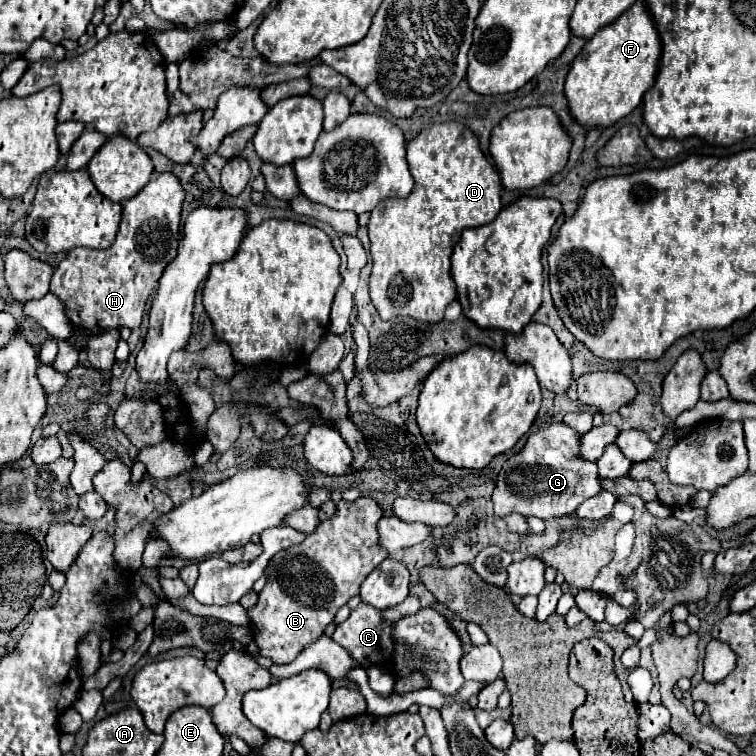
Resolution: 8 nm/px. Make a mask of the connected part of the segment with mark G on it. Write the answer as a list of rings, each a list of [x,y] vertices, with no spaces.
[[[551,423],[543,429],[539,429],[537,433],[529,435],[525,447],[513,455],[503,469],[499,471],[499,479],[497,479],[497,487],[493,491],[493,511],[499,517],[511,515],[511,513],[519,513],[523,517],[539,517],[539,519],[553,519],[553,517],[565,517],[565,515],[573,515],[577,505],[583,503],[585,499],[597,495],[603,491],[601,485],[601,477],[599,477],[599,469],[595,461],[585,461],[581,459],[581,433],[569,429],[565,423]]]

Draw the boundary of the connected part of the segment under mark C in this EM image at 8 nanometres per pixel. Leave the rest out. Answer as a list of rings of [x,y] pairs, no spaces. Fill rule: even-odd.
[[[409,595],[407,601],[403,601],[403,605],[395,605],[387,611],[379,611],[367,603],[359,603],[357,609],[351,611],[349,619],[341,625],[337,625],[335,633],[333,633],[333,641],[343,645],[351,657],[355,657],[355,661],[361,665],[361,667],[369,667],[369,665],[391,665],[393,661],[393,641],[391,641],[391,629],[395,625],[395,621],[399,621],[399,617],[405,617],[405,615],[411,615],[411,613],[417,613],[419,611],[419,601],[417,597]]]

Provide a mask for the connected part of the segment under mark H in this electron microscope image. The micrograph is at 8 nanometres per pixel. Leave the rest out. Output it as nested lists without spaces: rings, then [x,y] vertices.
[[[159,173],[155,175],[141,193],[127,199],[123,203],[123,217],[119,225],[119,233],[115,243],[105,251],[93,249],[73,249],[67,257],[57,265],[51,277],[51,293],[59,297],[65,307],[65,315],[73,329],[83,329],[89,335],[99,335],[107,329],[137,329],[143,319],[143,309],[149,295],[157,289],[159,277],[163,269],[177,257],[179,247],[179,219],[181,219],[181,205],[185,199],[185,191],[179,179],[173,173]]]

